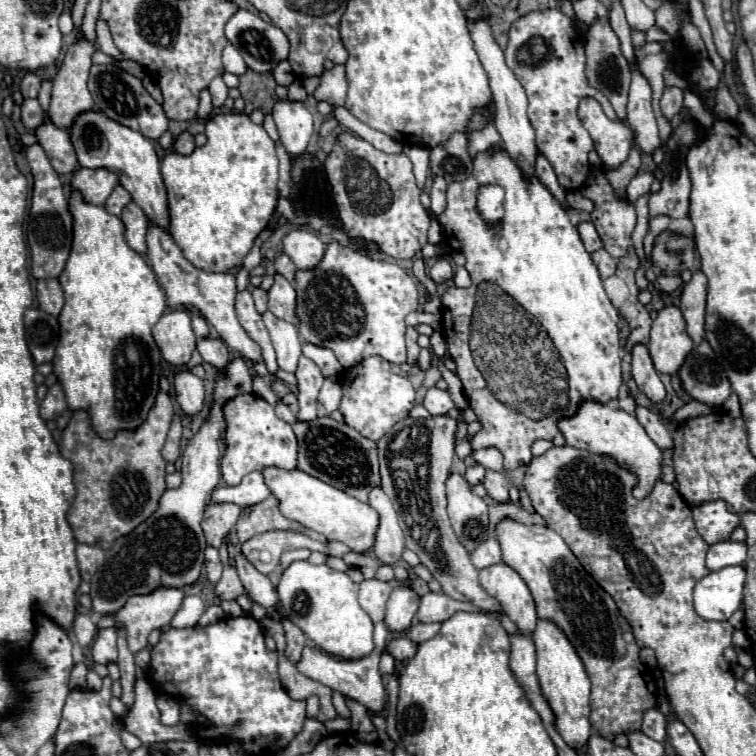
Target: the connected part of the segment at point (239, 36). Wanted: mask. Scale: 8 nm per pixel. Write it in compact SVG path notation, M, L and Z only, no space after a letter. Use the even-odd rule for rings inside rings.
M242 8L228 20L226 38L240 52L240 56L244 58L248 68L252 68L254 72L270 72L270 70L274 70L274 66L288 56L288 48L290 48L288 38L280 28L264 22L258 14L250 12L250 10L242 10Z

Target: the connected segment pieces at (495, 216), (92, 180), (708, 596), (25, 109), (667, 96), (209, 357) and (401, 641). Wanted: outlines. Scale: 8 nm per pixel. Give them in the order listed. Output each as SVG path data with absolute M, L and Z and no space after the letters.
M482 186L478 194L478 210L486 222L498 222L504 216L504 190L500 186Z
M80 168L72 178L72 188L80 190L84 200L90 204L104 204L110 192L118 186L118 174L106 168Z
M726 566L710 572L694 586L694 610L704 620L728 620L742 604L746 570Z
M24 98L24 102L20 104L20 108L22 108L22 124L24 124L28 130L34 130L36 126L40 126L44 112L42 112L38 100L34 100L34 98Z
M666 88L660 100L660 110L666 116L666 120L672 120L682 110L682 90L680 88Z
M200 338L196 346L198 346L198 352L204 358L204 362L212 364L214 368L224 368L230 360L228 348L220 338Z
M400 636L400 638L390 640L388 646L386 646L386 650L388 650L394 658L398 658L398 660L408 660L408 658L416 652L416 644L410 642L408 638Z

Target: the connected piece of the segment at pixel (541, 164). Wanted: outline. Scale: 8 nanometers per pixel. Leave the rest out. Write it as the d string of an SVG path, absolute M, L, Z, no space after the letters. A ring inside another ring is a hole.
M538 154L536 156L536 176L540 178L540 182L554 194L554 198L558 198L562 204L564 204L564 188L558 184L556 180L556 174L550 166L550 162L544 158L544 154Z

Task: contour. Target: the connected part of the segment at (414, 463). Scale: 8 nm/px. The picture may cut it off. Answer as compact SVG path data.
M448 414L432 416L432 418L424 418L424 420L406 418L406 420L398 422L388 434L384 434L384 438L378 440L382 490L388 494L388 498L396 506L396 512L400 516L400 528L404 530L404 536L406 536L406 548L410 548L412 552L418 554L420 562L432 572L434 580L438 580L442 584L442 592L448 594L454 600L470 602L470 604L474 604L476 608L480 608L484 612L502 614L500 602L496 602L496 598L492 598L480 586L478 570L472 566L468 550L464 550L464 546L458 542L456 534L450 528L448 516L446 516L446 492L444 492L446 488L444 488L444 482L450 474L450 464L452 464L452 458L454 458L456 432L458 432L458 422L454 418L450 418Z

